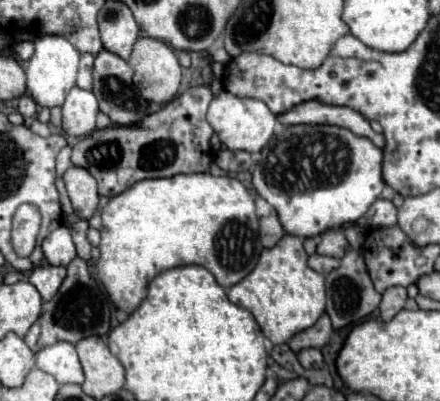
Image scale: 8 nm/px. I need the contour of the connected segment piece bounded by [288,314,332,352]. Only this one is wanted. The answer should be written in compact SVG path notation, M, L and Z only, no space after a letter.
M326 314L310 328L310 330L302 330L302 334L296 334L288 346L292 352L300 352L300 350L306 350L306 348L322 348L328 338L332 334L332 324L330 324L330 318L326 318Z

